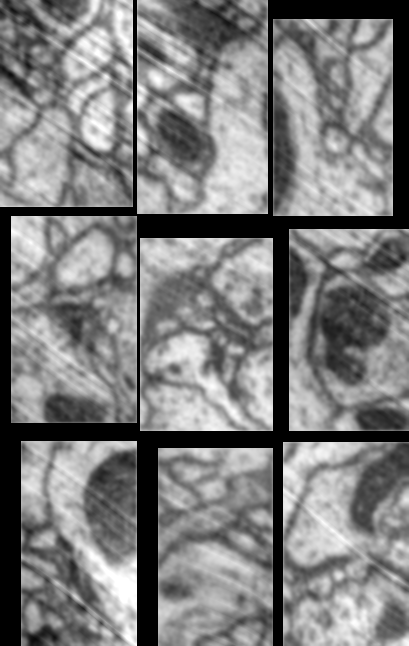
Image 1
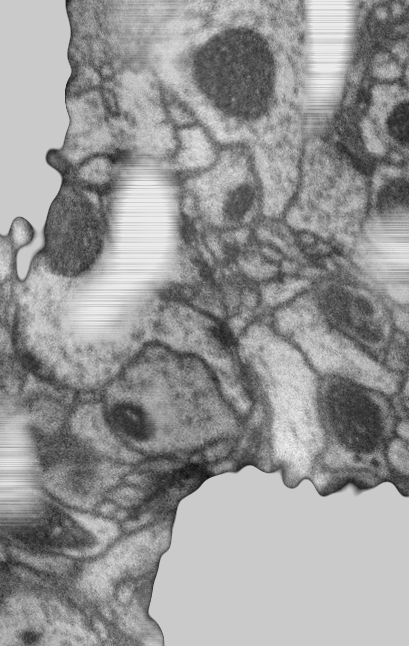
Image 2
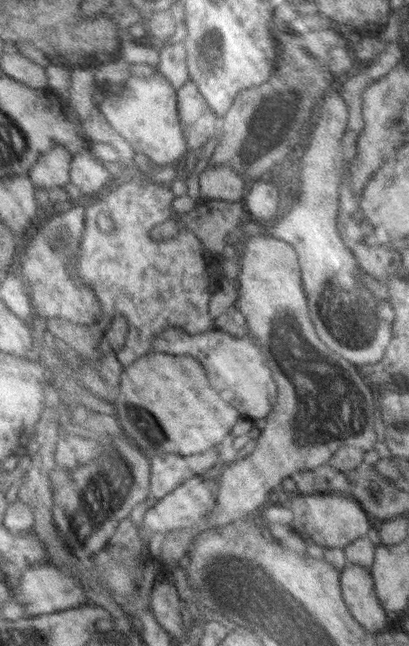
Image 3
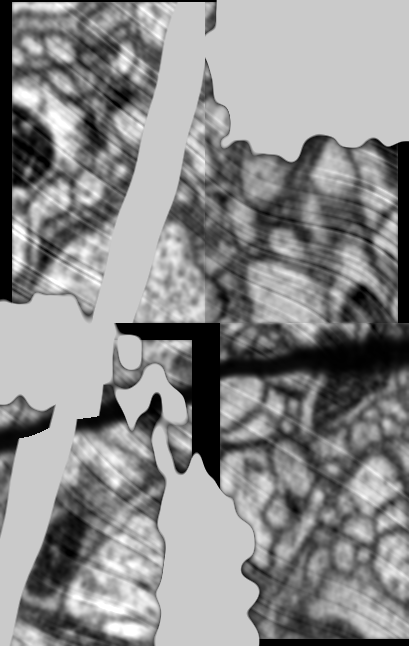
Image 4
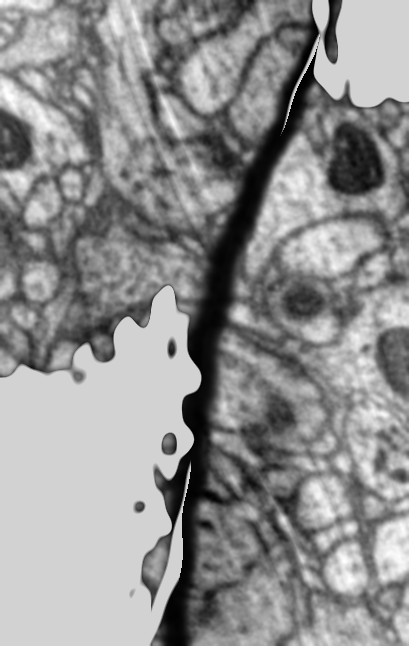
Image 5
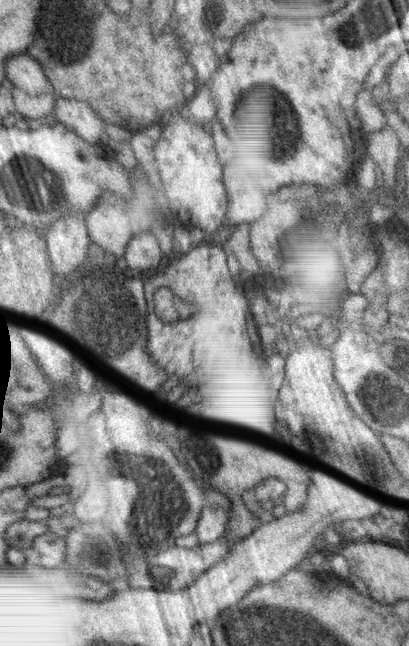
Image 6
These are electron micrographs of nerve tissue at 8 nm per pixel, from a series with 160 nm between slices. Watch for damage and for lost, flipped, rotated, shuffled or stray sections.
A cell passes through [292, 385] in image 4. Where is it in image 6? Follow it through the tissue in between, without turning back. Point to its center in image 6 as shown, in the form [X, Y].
[99, 345]

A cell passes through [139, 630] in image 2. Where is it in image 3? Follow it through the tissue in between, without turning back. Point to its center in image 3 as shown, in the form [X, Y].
[295, 606]

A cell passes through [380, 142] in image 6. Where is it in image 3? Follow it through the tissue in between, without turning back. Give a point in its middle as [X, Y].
[344, 313]

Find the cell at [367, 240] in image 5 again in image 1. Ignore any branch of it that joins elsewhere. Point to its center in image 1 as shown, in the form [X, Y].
[93, 258]

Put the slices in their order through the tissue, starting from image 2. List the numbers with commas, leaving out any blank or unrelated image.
2, 6, 3, 4, 5, 1

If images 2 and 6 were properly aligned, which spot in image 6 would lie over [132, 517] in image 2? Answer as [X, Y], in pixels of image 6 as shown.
[202, 547]

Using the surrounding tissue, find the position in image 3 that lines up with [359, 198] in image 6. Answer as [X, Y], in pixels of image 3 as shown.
[298, 106]

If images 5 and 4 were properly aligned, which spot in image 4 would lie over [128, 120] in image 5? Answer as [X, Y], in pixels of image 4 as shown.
[190, 154]

